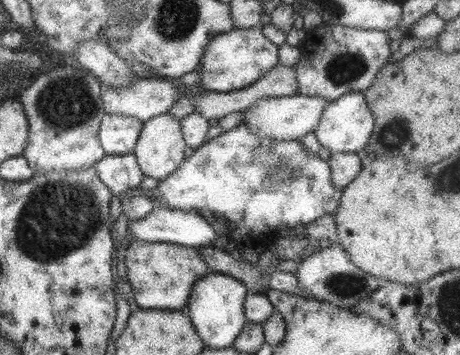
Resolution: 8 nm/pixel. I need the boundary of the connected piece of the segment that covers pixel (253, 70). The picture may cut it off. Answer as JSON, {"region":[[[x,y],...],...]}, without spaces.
{"region":[[[234,28],[230,32],[214,36],[205,46],[199,60],[201,88],[206,91],[228,92],[251,86],[260,76],[279,64],[278,48],[277,44],[270,42],[262,34],[261,29],[256,28]]]}

